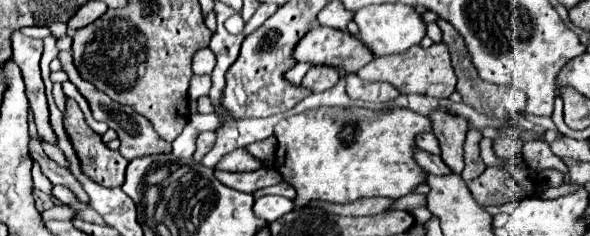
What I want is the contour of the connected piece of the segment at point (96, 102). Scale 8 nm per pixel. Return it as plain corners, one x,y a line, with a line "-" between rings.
60,51
57,58
60,59
62,69
66,71
68,79
76,85
76,89
78,89
78,91
84,95
84,99
88,101
90,111
92,111
92,117
94,117
96,121
104,121
110,129
114,129
114,131
118,133
118,139
120,139
120,143
122,143
122,145
120,145
120,153
122,153
128,161
130,161
130,159
136,159
136,157
144,157
144,155
158,155
158,153
170,153
170,151
172,151
172,145
166,143
164,139
160,139
160,137
156,135
152,123
150,123
146,117
138,115
134,109
128,109
128,107
112,101
106,93
96,91
96,87
94,87
90,81
84,81
84,79
80,77
78,69
76,69
74,63
72,63
71,51

